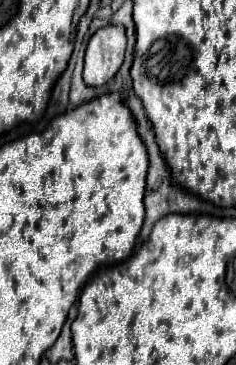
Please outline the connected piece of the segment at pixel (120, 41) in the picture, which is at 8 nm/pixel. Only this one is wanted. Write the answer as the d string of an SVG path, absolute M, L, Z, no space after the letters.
M109 24L105 28L99 28L87 44L83 80L89 86L107 84L123 64L125 46L127 36L123 26Z

